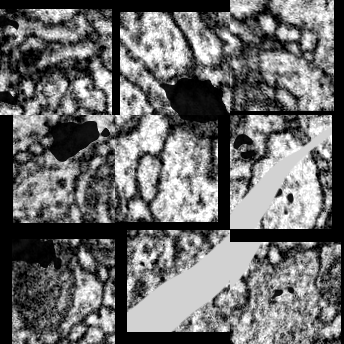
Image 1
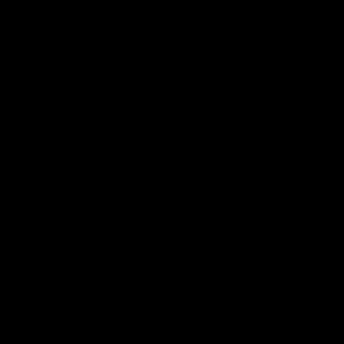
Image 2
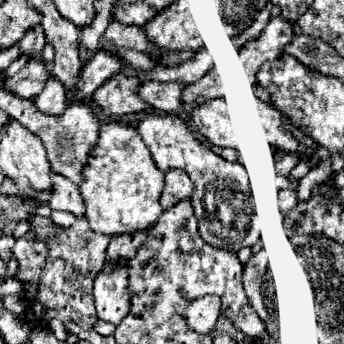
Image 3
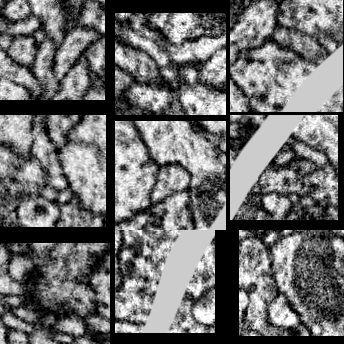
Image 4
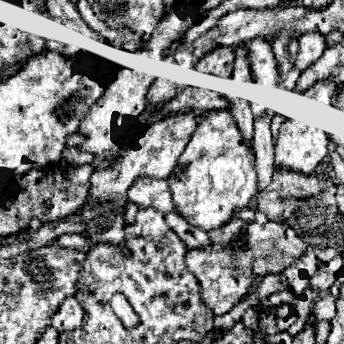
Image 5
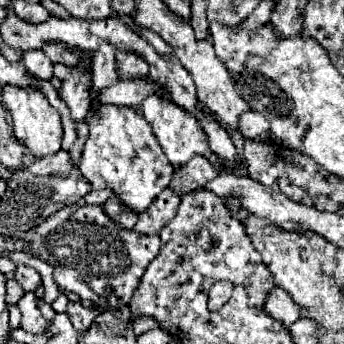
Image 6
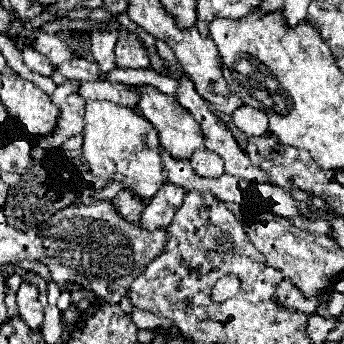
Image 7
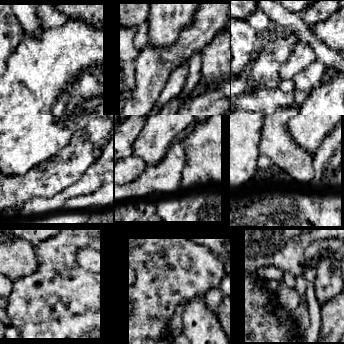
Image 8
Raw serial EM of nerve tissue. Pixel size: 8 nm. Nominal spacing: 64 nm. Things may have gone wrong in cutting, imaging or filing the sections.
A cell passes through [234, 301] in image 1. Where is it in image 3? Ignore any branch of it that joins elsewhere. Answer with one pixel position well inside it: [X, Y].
[121, 248]

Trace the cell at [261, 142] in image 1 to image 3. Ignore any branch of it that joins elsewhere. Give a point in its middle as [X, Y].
[70, 137]

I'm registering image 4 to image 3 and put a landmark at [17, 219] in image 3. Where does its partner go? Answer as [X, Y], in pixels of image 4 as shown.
[6, 202]

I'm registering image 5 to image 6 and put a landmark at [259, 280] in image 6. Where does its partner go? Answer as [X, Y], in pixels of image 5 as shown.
[82, 287]

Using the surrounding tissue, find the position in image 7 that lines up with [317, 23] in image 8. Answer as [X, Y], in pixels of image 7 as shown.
[28, 11]

